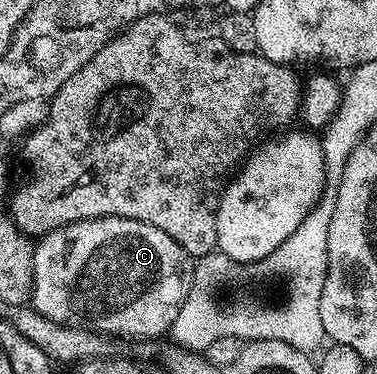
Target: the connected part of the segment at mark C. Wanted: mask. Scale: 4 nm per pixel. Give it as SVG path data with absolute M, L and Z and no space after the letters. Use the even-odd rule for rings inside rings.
M108 217L103 220L103 223L99 223L97 220L85 222L85 225L79 223L73 226L74 238L71 241L70 233L69 228L47 233L34 246L34 280L29 295L34 310L61 325L93 329L96 333L109 335L115 339L127 339L126 337L130 337L129 339L158 339L161 338L161 333L163 335L169 334L171 327L174 325L174 320L180 315L182 304L186 302L186 297L190 294L192 288L192 261L191 258L186 256L186 252L178 246L177 242L166 235L164 231L148 224L146 221L137 221L128 217ZM78 289L80 292L86 293L86 297L78 297Z

